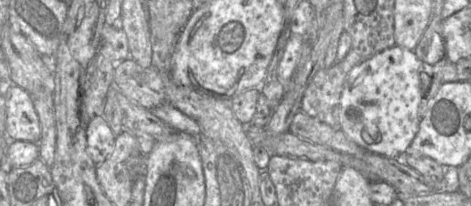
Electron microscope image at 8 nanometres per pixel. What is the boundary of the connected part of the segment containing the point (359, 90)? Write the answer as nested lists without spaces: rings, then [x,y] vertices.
[[[398,45],[353,67],[340,97],[341,130],[366,151],[402,158],[419,129],[422,74],[415,52]]]

